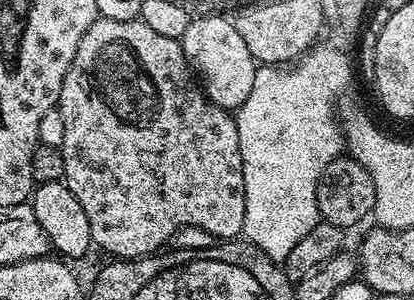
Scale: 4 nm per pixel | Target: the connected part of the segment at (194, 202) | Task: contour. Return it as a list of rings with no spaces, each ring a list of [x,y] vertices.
[[[99,18],[91,25],[89,32],[85,32],[85,36],[81,36],[81,44],[77,44],[77,56],[73,56],[73,64],[69,64],[69,72],[65,72],[65,84],[61,84],[61,96],[59,97],[57,109],[65,122],[65,136],[61,147],[63,152],[63,178],[67,183],[67,187],[73,192],[73,196],[77,196],[77,201],[81,203],[81,208],[85,208],[85,217],[89,220],[89,232],[91,233],[92,243],[98,249],[100,246],[105,253],[111,254],[107,256],[115,260],[146,258],[156,252],[162,251],[172,241],[174,234],[186,226],[196,226],[197,228],[204,229],[205,232],[211,233],[217,240],[235,240],[242,235],[243,225],[245,224],[245,176],[243,175],[243,161],[241,160],[241,144],[237,136],[237,124],[234,117],[228,111],[210,102],[207,99],[206,93],[197,85],[196,79],[193,77],[193,71],[187,64],[187,57],[183,54],[180,39],[159,35],[156,30],[149,28],[149,24],[145,24],[139,18],[134,18],[133,20]]]

